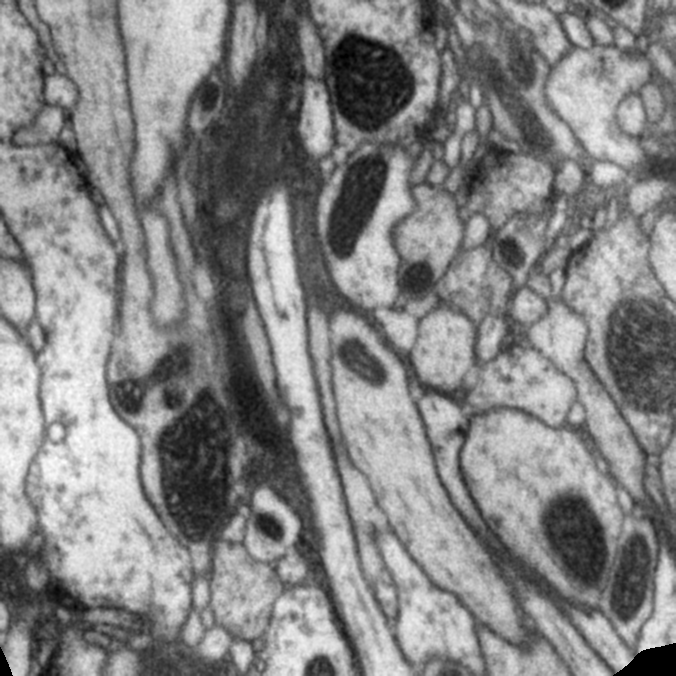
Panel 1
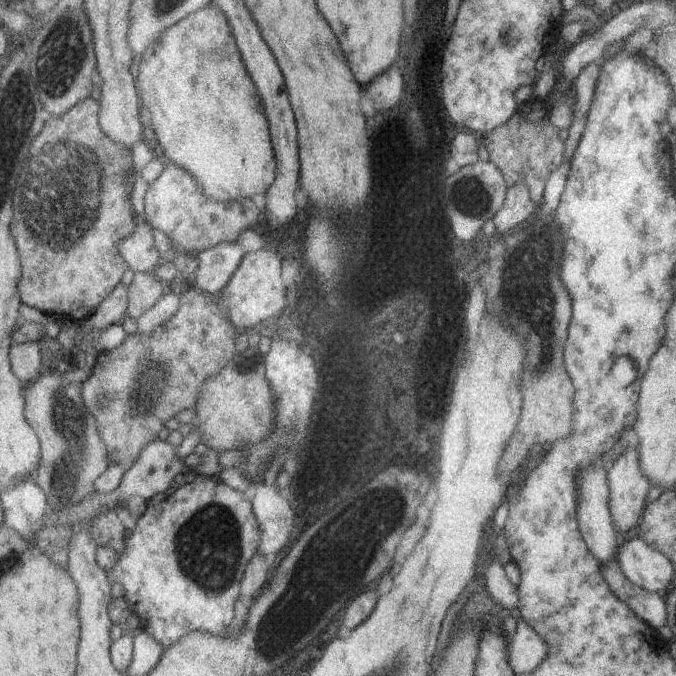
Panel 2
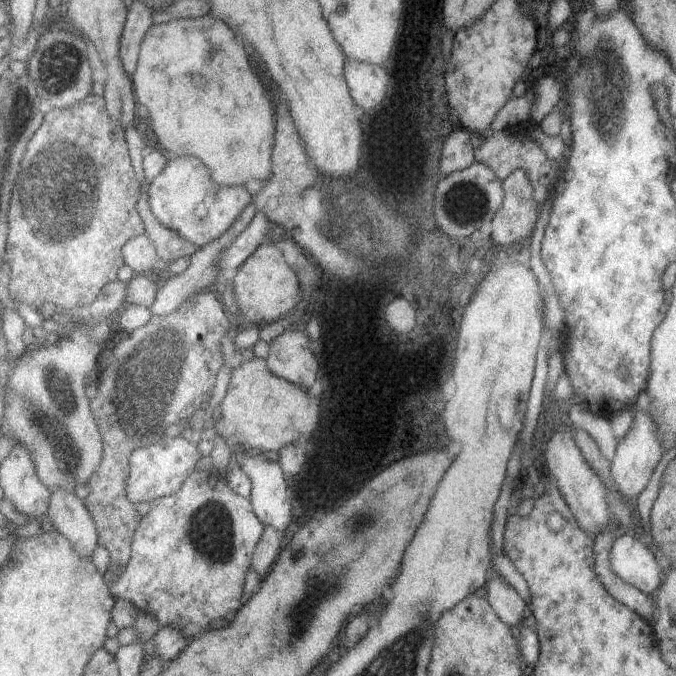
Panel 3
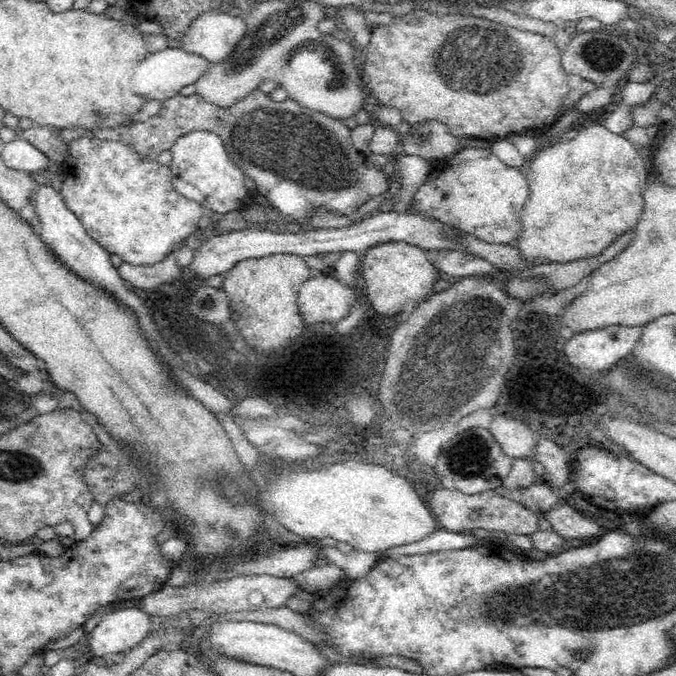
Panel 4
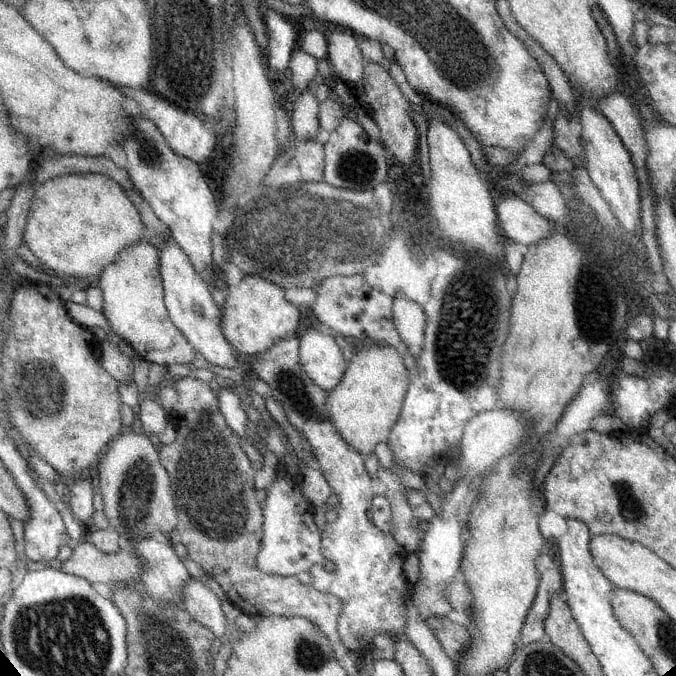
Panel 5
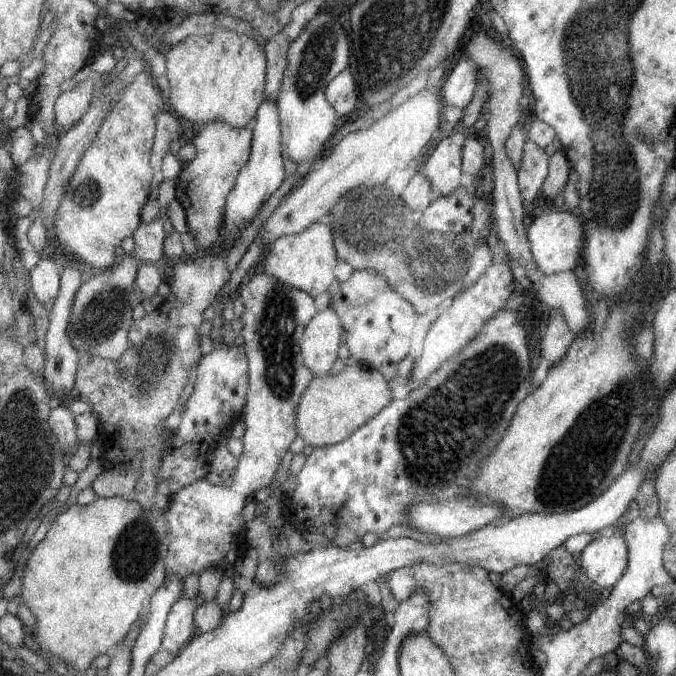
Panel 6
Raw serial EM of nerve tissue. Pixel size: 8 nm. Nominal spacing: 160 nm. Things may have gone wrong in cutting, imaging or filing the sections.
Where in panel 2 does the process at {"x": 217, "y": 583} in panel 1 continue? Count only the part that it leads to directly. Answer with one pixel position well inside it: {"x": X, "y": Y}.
{"x": 525, "y": 148}

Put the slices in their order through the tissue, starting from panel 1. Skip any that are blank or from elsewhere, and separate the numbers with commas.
1, 2, 3, 4, 5, 6

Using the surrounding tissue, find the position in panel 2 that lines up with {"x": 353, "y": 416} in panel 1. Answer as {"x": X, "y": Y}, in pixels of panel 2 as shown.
{"x": 355, "y": 260}

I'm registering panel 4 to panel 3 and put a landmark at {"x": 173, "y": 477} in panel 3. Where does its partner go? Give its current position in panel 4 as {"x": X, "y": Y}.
{"x": 195, "y": 176}

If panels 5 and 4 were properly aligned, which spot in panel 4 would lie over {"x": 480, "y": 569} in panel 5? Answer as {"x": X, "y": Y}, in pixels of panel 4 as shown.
{"x": 68, "y": 312}

